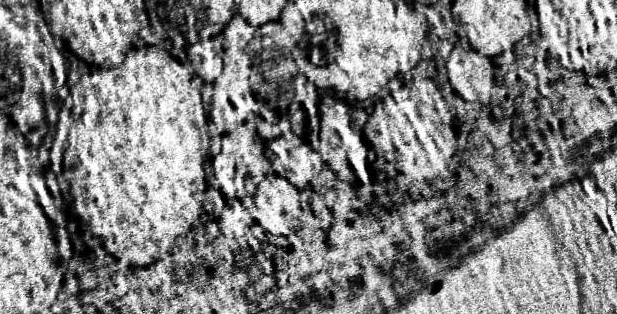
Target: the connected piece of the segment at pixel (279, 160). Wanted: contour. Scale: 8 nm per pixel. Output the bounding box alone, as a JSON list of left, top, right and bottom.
[263,133,321,191]

